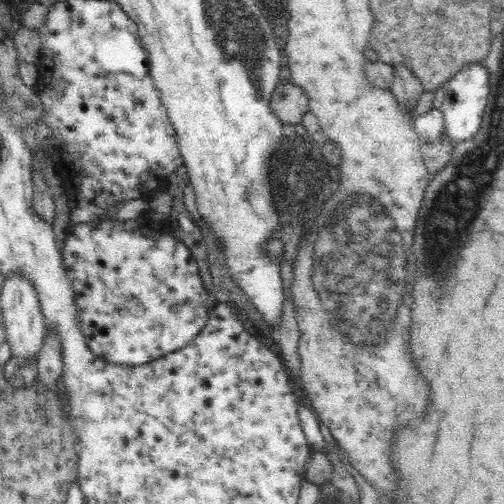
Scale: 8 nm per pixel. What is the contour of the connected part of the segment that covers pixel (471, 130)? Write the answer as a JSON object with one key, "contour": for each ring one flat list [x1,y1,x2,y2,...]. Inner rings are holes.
{"contour":[[480,63,465,64,444,86,446,90,440,108,444,119,444,135,450,137,450,143,458,144,471,139,482,124,490,92,488,69]]}

